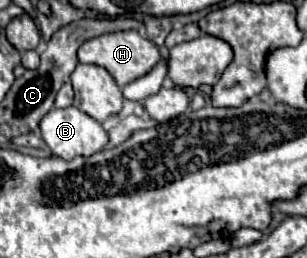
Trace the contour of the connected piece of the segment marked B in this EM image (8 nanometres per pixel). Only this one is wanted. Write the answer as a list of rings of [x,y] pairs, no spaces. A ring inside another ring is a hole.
[[[76,106],[58,110],[52,108],[40,122],[40,132],[42,132],[42,140],[48,144],[48,148],[52,150],[54,156],[60,156],[64,160],[72,160],[76,156],[94,156],[96,152],[104,150],[104,146],[108,144],[108,134],[104,132],[102,124],[94,118],[90,118],[86,112],[82,112]]]

